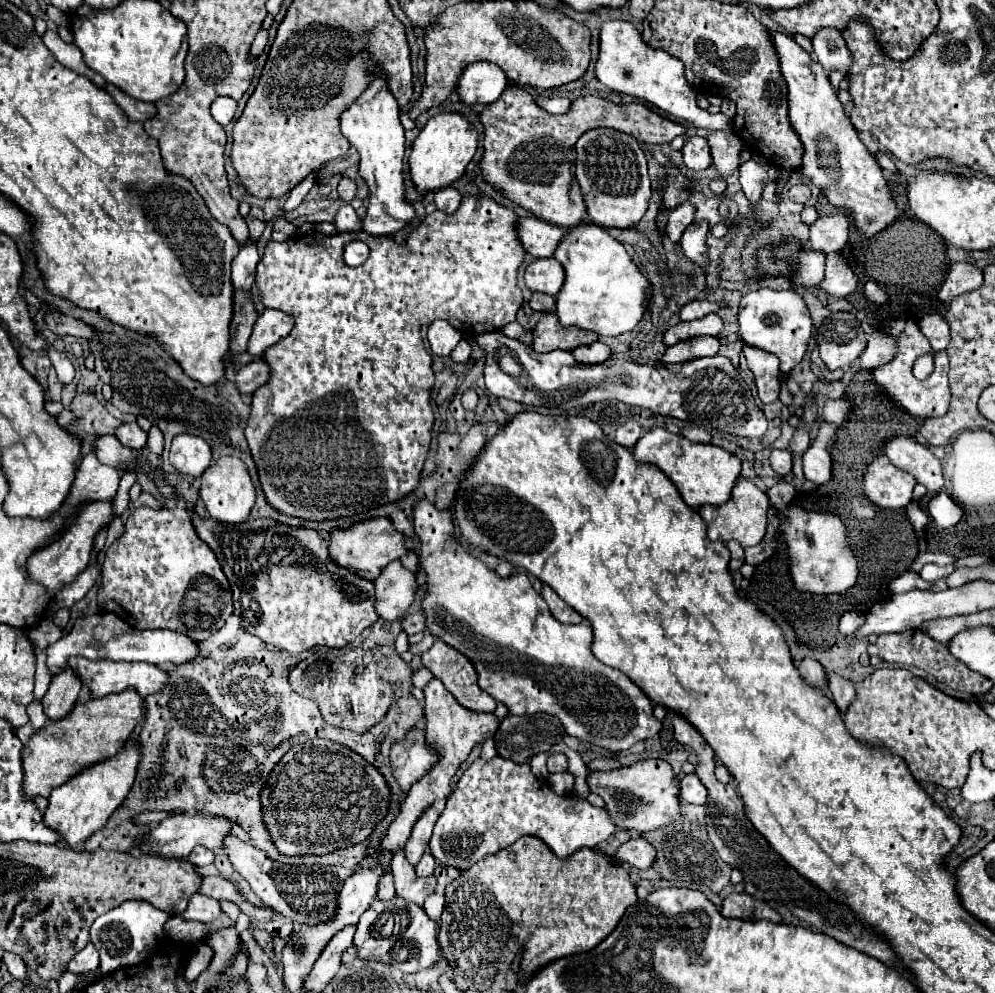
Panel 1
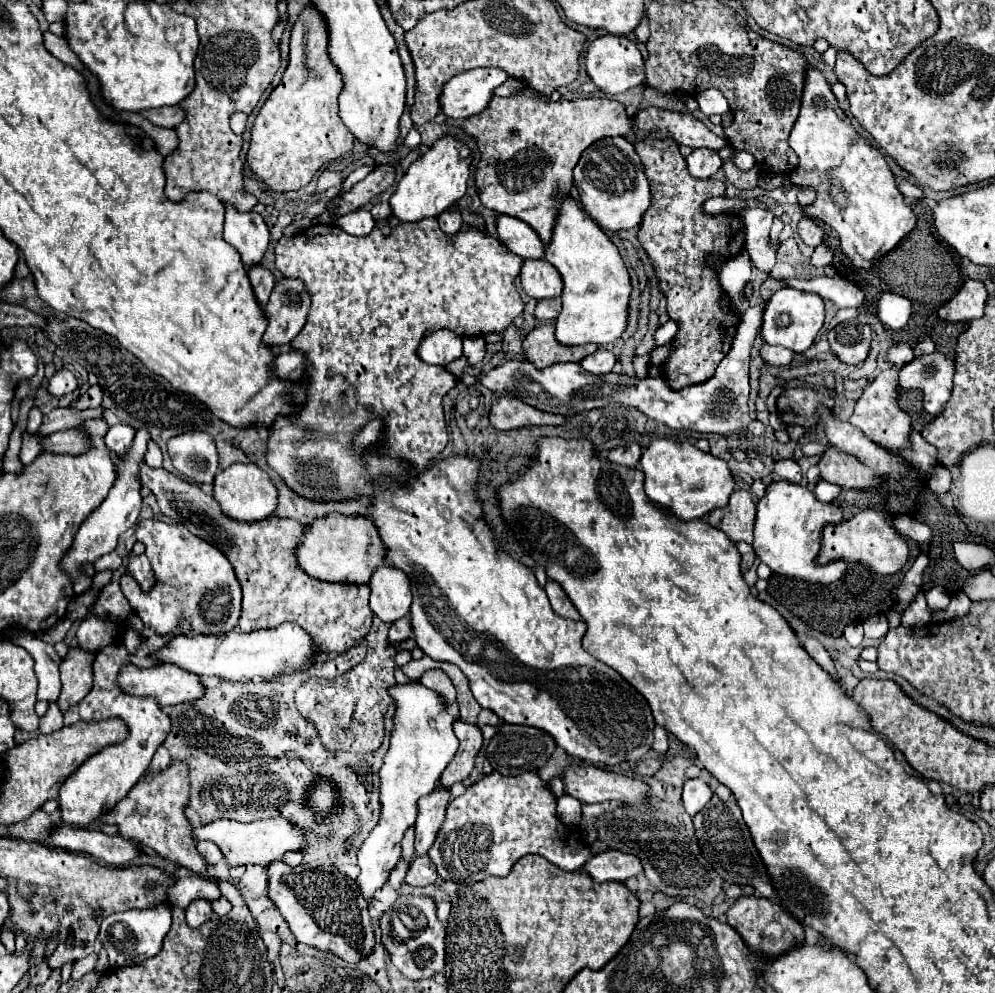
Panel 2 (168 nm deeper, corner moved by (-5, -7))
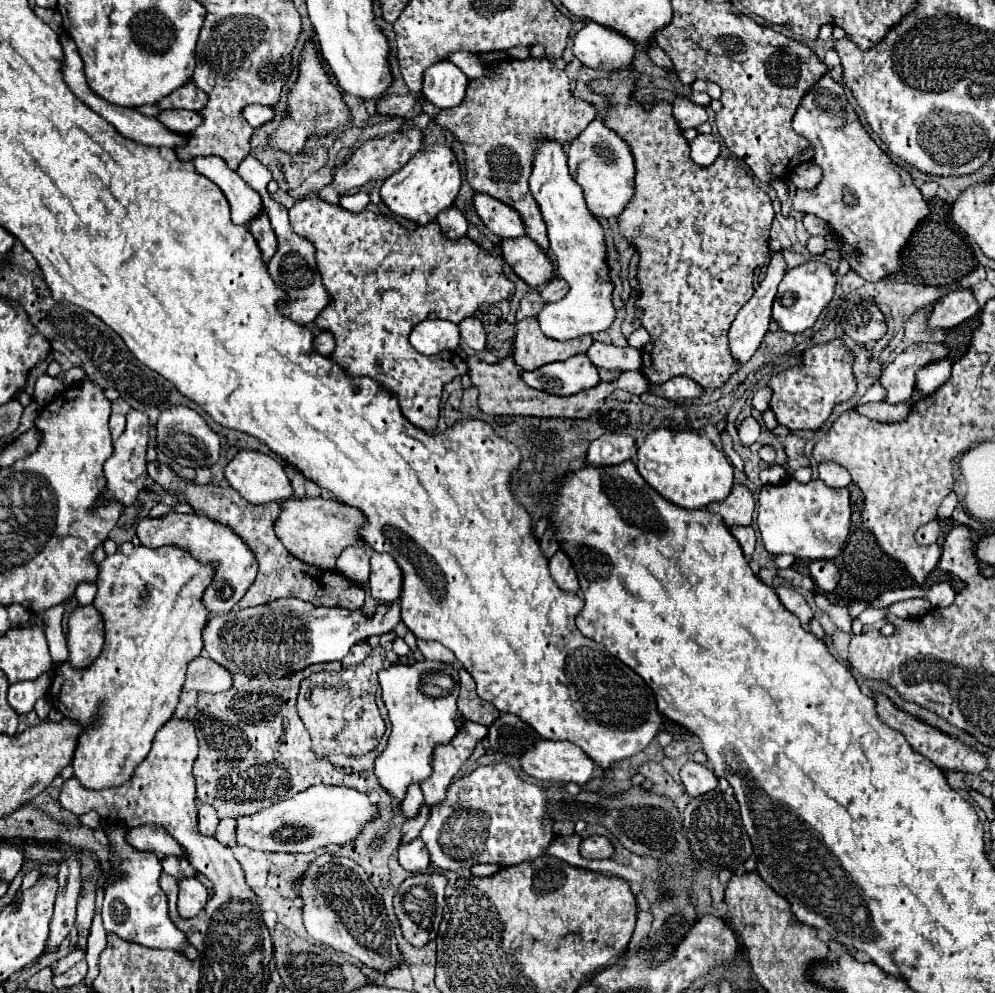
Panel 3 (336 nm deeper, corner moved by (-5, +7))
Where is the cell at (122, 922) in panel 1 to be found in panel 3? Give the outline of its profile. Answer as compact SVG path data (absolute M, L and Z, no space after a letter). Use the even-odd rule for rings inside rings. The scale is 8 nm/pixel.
M105 826L105 832L111 840L111 852L113 852L113 870L117 874L123 874L125 880L119 880L115 884L109 884L105 890L103 900L103 926L107 932L119 936L127 942L137 942L147 948L175 948L187 952L189 958L197 956L197 950L185 942L185 934L177 930L177 926L169 918L167 910L167 896L159 886L161 876L161 862L151 852L139 852L131 850L131 846L125 842L125 826Z

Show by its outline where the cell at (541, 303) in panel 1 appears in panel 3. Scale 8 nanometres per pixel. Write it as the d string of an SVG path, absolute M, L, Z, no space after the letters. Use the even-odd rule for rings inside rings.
M553 278L547 282L547 286L541 290L541 296L545 302L559 302L569 290L569 284L563 278Z

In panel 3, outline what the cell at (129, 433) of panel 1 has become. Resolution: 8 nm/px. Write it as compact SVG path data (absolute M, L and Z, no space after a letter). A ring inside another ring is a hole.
M111 414L109 418L109 430L113 440L117 440L121 436L121 432L125 430L125 416L123 414Z

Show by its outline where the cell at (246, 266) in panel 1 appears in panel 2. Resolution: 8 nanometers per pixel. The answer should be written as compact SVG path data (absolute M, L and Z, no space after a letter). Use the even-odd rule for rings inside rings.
M225 204L225 240L237 248L249 268L261 262L269 244L269 228L255 210L237 212L231 204Z

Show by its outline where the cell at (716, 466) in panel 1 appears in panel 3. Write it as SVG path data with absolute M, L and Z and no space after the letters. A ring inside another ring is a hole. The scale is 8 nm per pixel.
M667 428L653 430L639 446L637 470L651 488L681 508L703 508L723 500L733 488L735 472L727 456L717 450L709 438L685 430L673 434L673 430Z

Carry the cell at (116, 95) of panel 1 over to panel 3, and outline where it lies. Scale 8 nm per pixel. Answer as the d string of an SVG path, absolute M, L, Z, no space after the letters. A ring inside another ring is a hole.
M187 82L185 86L173 90L169 96L165 96L159 102L159 108L167 110L167 108L185 108L185 110L195 110L199 112L201 106L205 106L205 92L197 90L197 86L193 82Z

